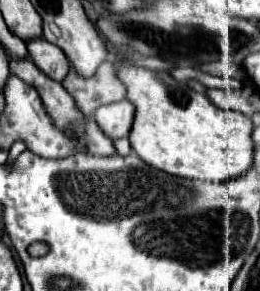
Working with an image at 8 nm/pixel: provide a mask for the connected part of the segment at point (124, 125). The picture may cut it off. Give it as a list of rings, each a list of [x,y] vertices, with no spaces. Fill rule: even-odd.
[[[118,101],[96,109],[94,119],[98,127],[112,139],[128,137],[134,123],[134,105],[130,101]]]

